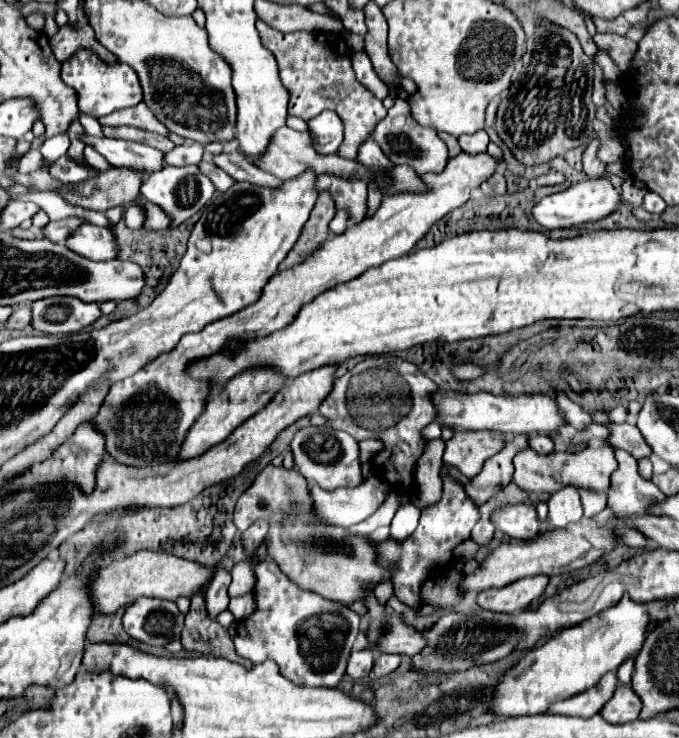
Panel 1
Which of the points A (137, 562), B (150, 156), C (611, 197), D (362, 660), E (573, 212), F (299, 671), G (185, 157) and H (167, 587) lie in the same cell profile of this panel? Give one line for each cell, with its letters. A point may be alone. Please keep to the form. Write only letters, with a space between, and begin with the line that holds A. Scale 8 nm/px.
A H
B
C E
D
F
G

